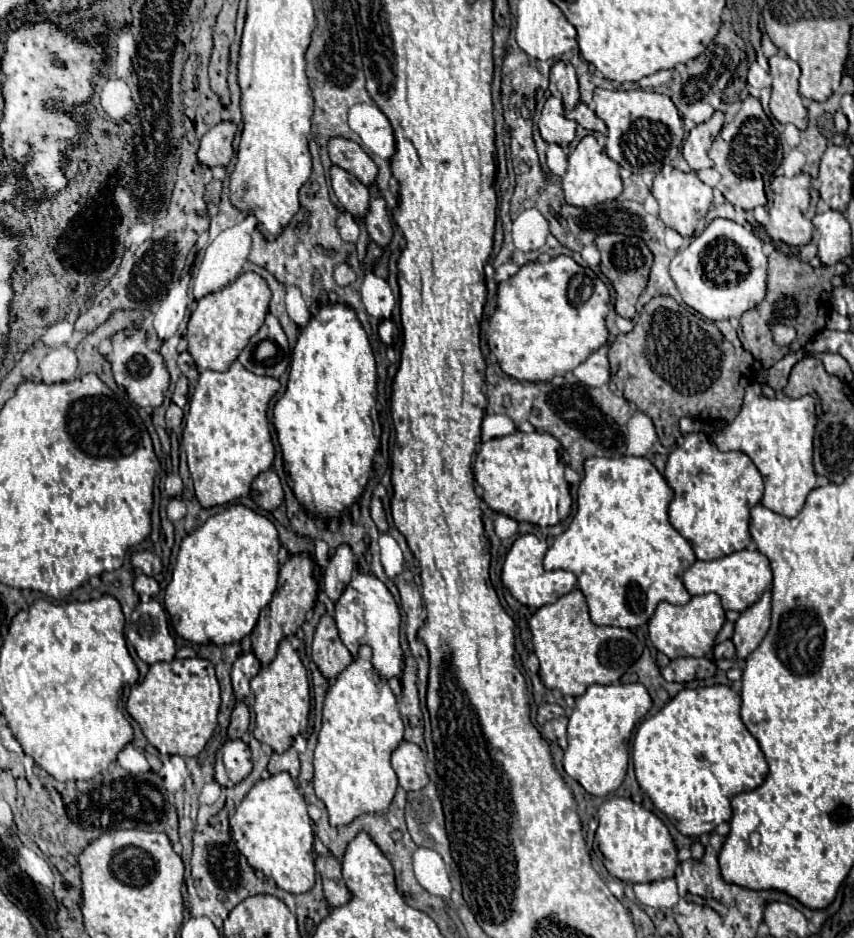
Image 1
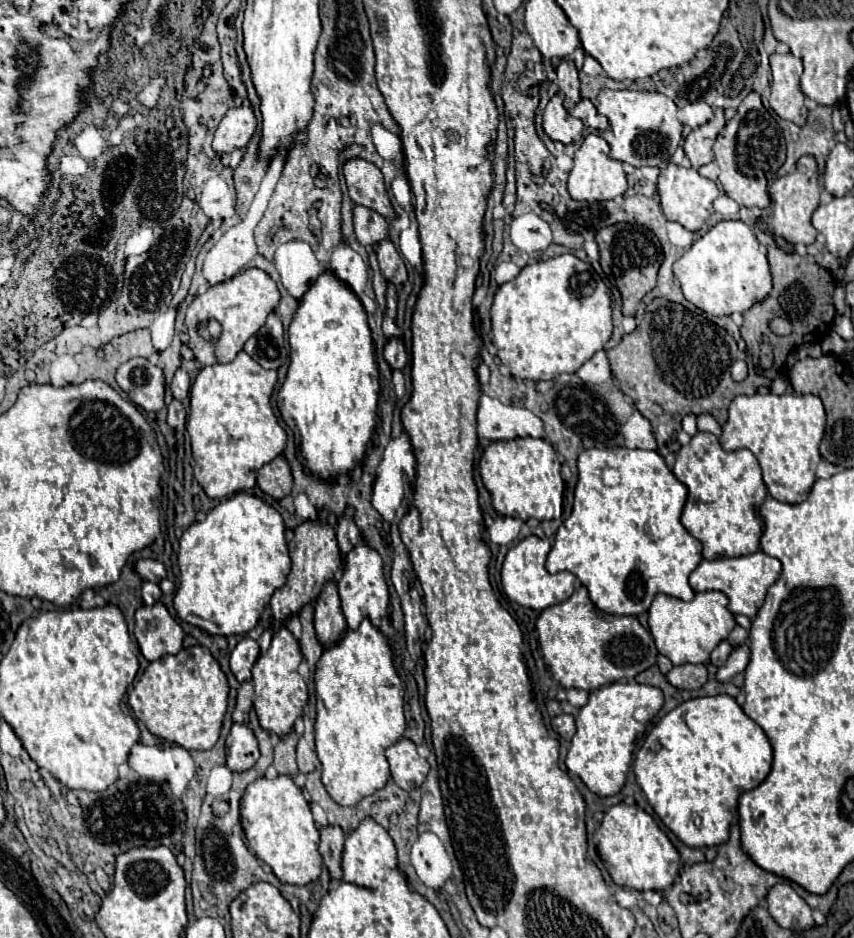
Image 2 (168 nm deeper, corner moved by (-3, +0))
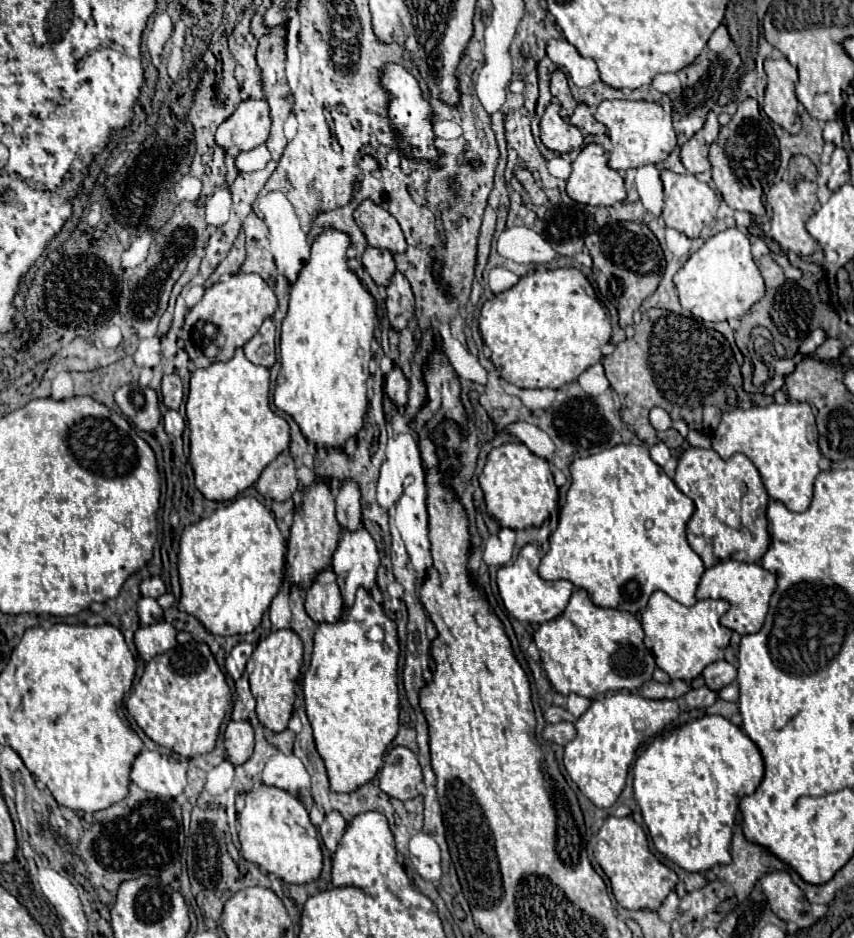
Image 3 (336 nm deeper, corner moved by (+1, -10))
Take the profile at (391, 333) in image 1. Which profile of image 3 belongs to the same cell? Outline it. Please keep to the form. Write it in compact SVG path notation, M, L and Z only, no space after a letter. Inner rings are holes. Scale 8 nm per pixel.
M393 367L393 371L387 375L385 381L385 393L391 399L395 407L405 407L407 405L407 391L409 391L409 381L405 379L403 371L399 367Z

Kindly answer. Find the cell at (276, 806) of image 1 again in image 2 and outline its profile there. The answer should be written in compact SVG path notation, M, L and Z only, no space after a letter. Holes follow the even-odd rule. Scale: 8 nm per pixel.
M279 775L277 779L261 777L245 789L241 799L241 825L247 847L273 869L281 883L307 885L321 875L323 861L317 851L319 831L315 829L303 791L289 775Z

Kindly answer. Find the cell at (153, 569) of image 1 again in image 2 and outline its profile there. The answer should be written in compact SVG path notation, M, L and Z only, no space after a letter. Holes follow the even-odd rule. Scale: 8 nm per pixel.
M139 559L135 565L137 573L145 579L145 581L153 581L159 583L161 579L165 579L165 567L161 561L157 559Z

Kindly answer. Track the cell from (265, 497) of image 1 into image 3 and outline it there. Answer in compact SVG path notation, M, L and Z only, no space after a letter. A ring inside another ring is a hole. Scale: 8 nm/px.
M283 451L277 459L273 459L255 483L257 491L273 501L287 501L297 485L299 481L295 475L295 461L289 451Z

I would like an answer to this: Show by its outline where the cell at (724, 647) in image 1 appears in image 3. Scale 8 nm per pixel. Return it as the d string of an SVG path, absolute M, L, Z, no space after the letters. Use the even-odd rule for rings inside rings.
M717 661L703 671L703 679L711 691L721 691L725 685L737 679L737 669L727 661Z

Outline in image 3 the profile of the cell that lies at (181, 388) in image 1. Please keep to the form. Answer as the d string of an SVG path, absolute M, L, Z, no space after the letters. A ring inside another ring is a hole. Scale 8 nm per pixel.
M171 373L171 375L163 377L161 395L163 395L165 407L169 407L169 409L179 409L181 407L181 403L183 403L183 385L181 385L179 375Z

